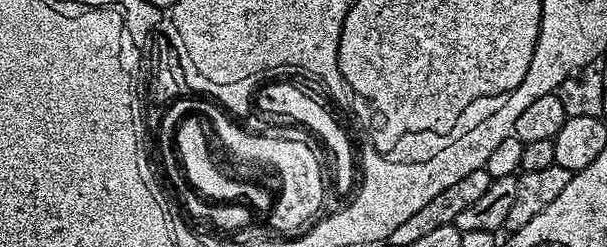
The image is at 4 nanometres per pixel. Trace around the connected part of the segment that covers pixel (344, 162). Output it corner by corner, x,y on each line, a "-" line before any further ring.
273,86
273,90
265,90
265,94
261,94
261,106
265,106
265,110
273,110
273,114
267,115
265,120
271,125
283,126
289,128
295,126
303,133
309,133
308,141
323,142
327,153
323,158
325,161
331,161
333,166
334,191
340,195
348,195
352,191
352,184
355,184
355,154
351,152
351,144
341,128
340,124
335,121
334,116
328,112
329,109
323,102
315,97
297,94
297,90
289,90
289,86

